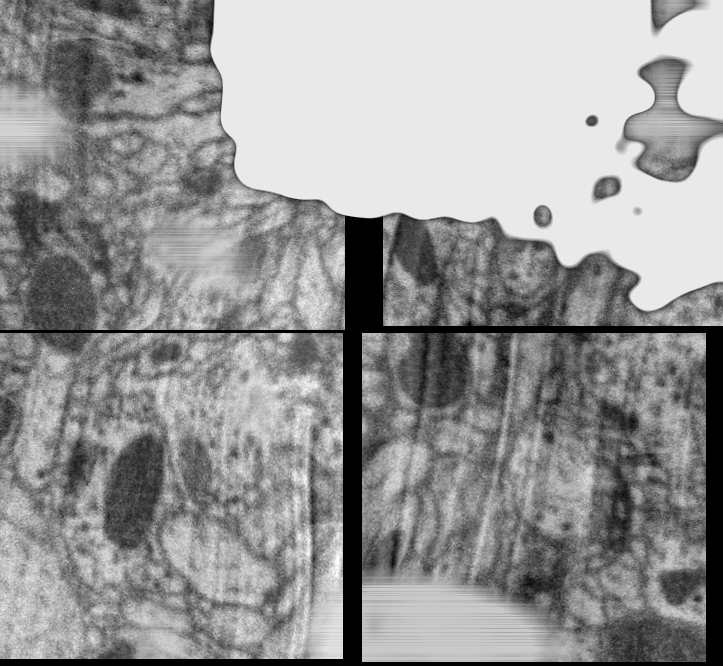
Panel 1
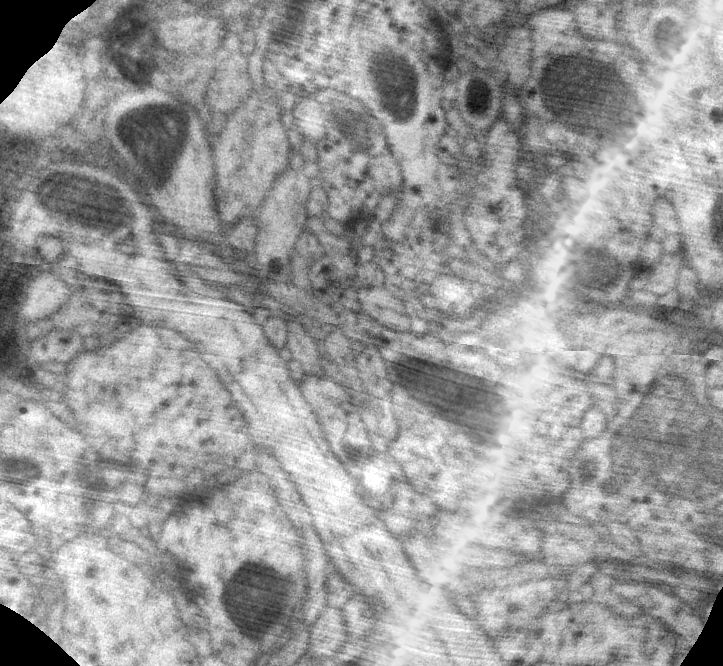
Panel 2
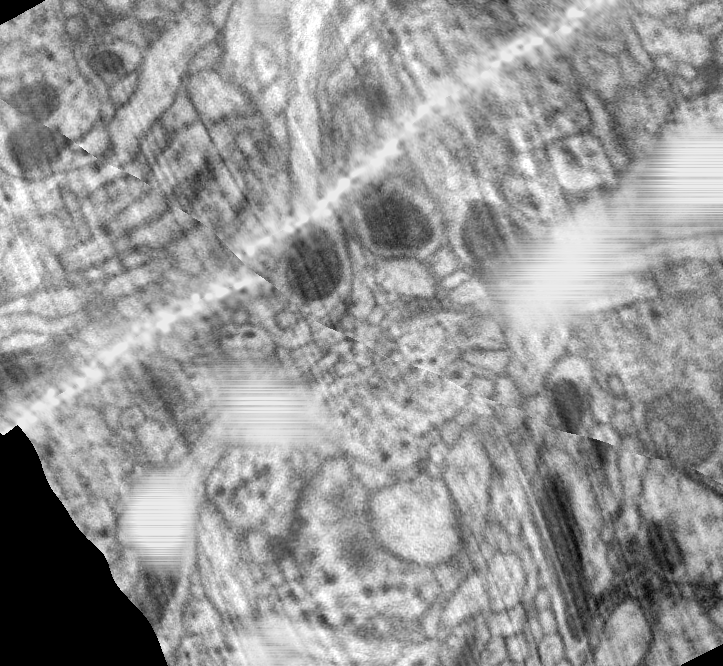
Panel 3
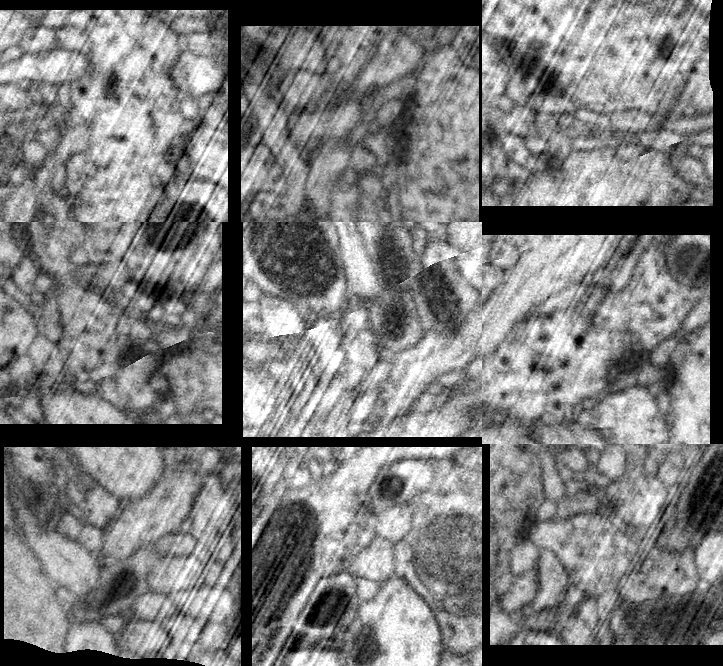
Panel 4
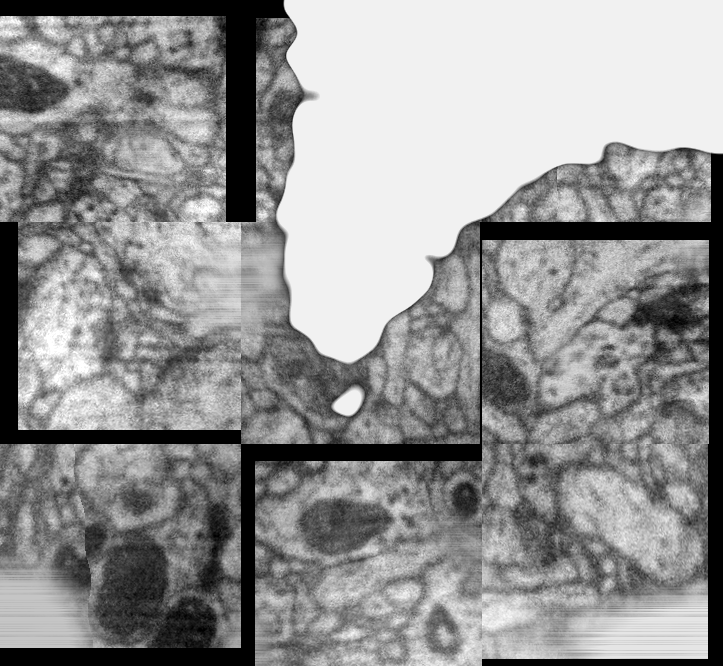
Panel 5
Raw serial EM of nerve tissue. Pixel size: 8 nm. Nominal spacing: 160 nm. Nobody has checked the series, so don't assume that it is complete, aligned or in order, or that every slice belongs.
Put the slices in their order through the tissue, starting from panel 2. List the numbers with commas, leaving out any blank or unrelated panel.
2, 1, 3, 4, 5

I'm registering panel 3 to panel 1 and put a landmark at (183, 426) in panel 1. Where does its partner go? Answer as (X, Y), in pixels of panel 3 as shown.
(358, 416)

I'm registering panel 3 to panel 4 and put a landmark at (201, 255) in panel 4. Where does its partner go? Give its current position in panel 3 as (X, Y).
(355, 284)

